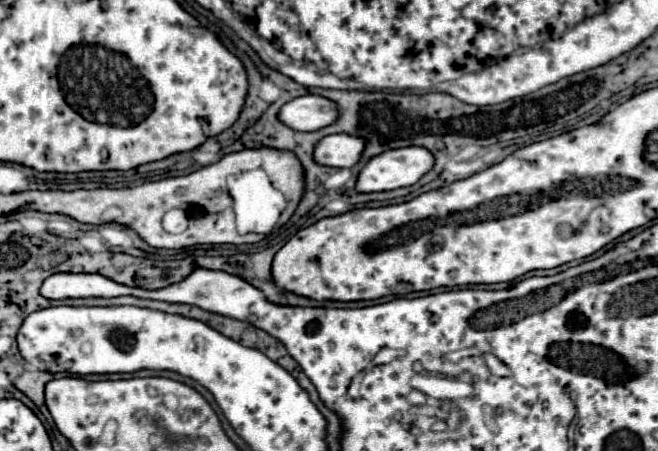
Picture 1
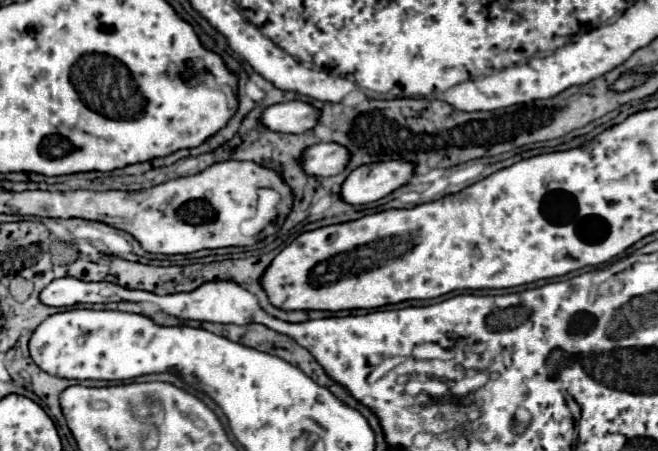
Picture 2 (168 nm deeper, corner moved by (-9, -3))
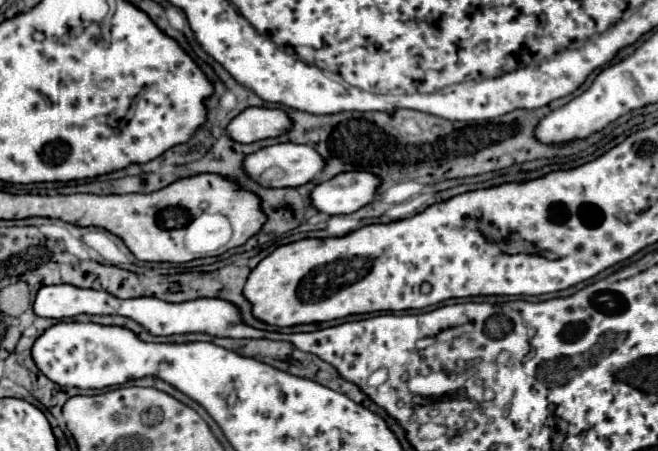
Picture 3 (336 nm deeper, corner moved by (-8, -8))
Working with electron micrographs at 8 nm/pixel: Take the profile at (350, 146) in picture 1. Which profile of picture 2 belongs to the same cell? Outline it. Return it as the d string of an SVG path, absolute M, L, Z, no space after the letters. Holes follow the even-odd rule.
M319 142L303 154L303 168L311 176L335 176L345 170L351 152L335 142Z

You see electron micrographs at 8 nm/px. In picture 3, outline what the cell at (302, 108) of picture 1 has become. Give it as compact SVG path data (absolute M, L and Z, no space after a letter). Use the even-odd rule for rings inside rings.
M250 107L236 115L226 133L230 139L238 143L254 143L268 137L278 137L290 129L290 119L282 109L268 109L268 107Z

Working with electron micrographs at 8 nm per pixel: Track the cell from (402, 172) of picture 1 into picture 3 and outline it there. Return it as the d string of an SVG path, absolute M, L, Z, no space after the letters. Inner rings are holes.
M350 171L316 185L310 193L310 203L324 215L348 215L368 205L378 189L376 175L366 171Z

